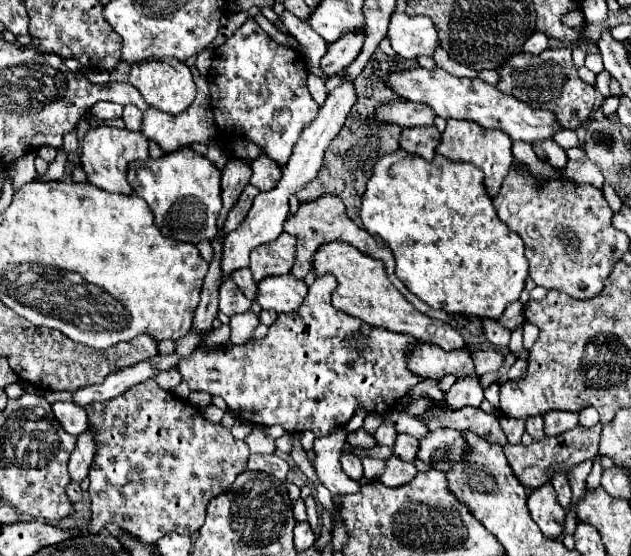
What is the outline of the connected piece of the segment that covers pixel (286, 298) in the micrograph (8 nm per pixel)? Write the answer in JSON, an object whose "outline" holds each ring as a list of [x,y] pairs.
{"outline":[[[292,274],[286,276],[266,276],[258,282],[256,302],[262,308],[276,312],[294,312],[306,298],[308,286],[296,280]]]}

